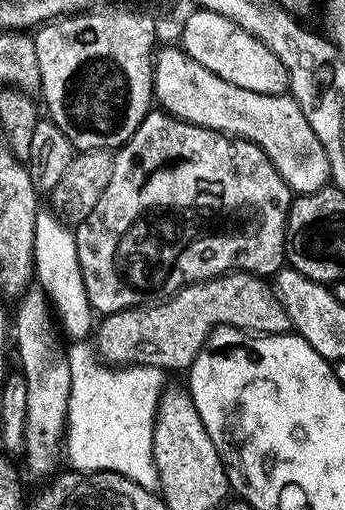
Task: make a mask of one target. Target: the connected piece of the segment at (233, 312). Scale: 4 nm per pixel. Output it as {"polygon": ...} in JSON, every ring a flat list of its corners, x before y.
{"polygon":[[234,272,184,286,178,294,152,304,104,315,95,326,95,349,109,364,158,366,163,372,185,372,217,326,234,326,254,334,283,334,291,323,284,303,264,277]]}

